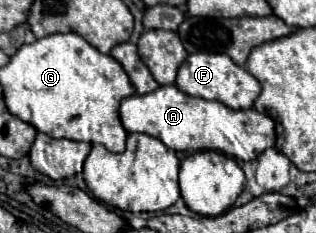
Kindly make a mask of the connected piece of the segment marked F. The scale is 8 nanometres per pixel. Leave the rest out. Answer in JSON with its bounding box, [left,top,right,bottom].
[175,52,261,110]

